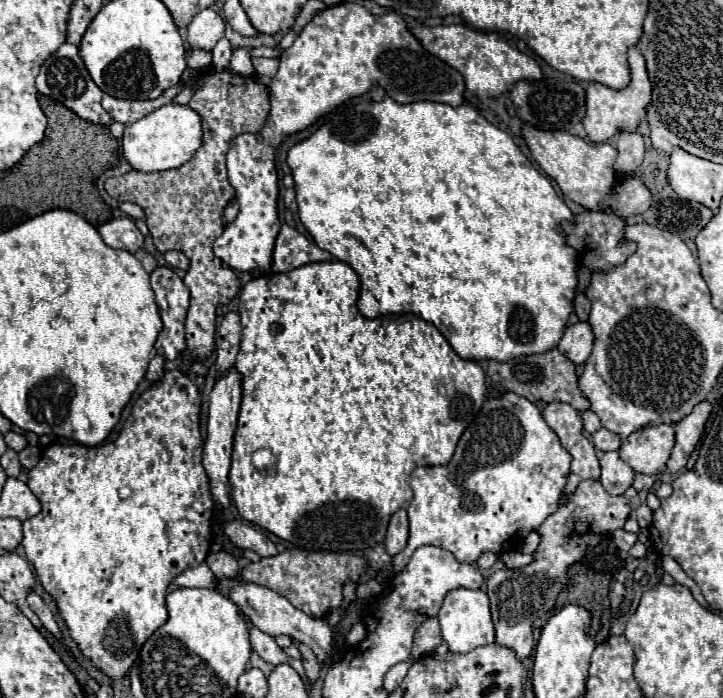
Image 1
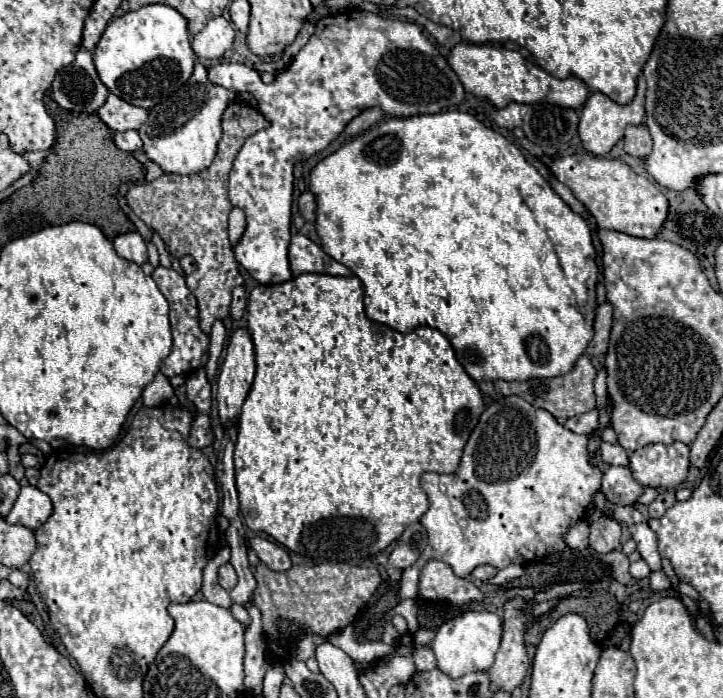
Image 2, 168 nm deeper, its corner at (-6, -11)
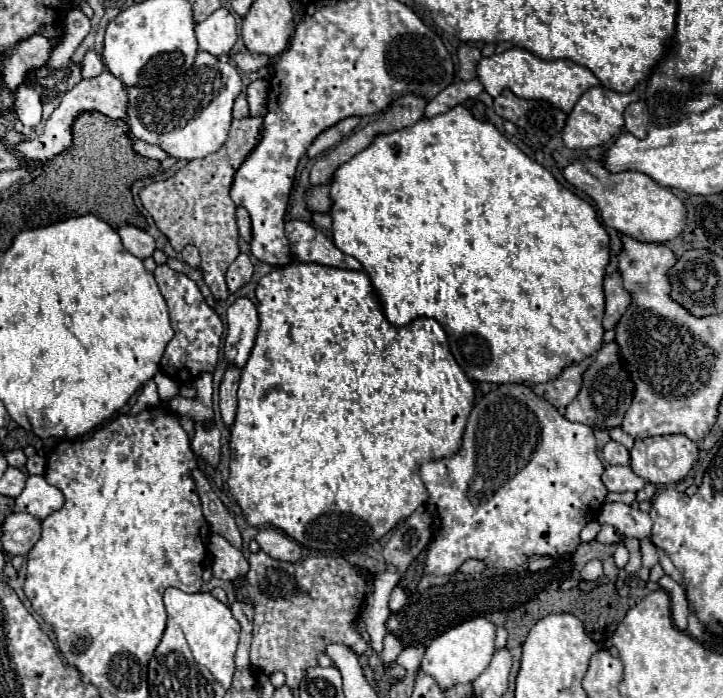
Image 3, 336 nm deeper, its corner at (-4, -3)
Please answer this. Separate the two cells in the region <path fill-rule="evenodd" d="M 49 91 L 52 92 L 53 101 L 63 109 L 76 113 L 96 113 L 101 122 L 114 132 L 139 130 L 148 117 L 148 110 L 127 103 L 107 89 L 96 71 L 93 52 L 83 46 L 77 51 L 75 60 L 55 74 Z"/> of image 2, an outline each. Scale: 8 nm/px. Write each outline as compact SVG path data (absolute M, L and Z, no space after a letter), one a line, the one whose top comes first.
M81 46L75 60L55 74L52 87L53 101L76 113L96 113L110 92L99 78L93 52Z
M109 92L105 103L98 107L96 115L114 132L139 130L148 117L148 110L127 103Z

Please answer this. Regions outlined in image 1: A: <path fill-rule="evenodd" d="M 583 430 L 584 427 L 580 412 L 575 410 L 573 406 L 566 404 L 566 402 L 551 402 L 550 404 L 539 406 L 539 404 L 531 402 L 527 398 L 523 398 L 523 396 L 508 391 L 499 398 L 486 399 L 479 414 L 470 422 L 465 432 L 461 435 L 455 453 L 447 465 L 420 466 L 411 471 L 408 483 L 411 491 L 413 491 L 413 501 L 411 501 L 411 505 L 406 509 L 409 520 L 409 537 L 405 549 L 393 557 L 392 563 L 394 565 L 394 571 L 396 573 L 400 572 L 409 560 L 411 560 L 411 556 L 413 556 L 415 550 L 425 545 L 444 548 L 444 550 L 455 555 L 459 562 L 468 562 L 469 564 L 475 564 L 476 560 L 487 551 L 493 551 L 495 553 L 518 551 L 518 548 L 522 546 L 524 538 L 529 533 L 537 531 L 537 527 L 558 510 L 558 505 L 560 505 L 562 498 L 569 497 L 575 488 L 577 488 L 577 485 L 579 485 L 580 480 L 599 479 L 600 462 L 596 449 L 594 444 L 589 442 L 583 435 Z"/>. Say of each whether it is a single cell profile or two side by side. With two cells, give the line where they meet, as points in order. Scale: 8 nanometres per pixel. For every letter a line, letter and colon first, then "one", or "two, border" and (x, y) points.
A: two, border (541, 406), (544, 422), (571, 458), (566, 484), (561, 492), (562, 497)

